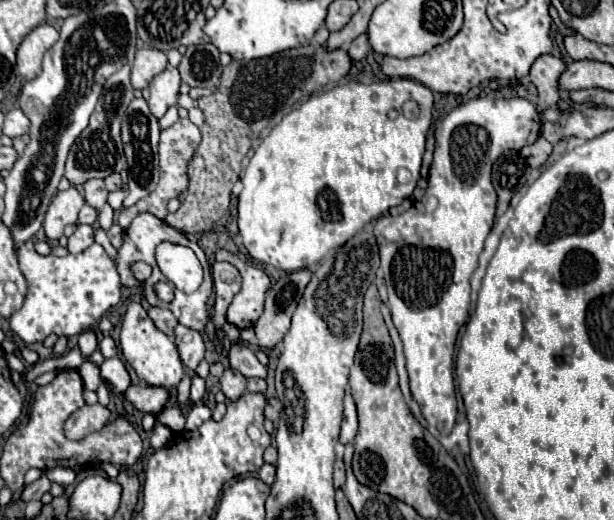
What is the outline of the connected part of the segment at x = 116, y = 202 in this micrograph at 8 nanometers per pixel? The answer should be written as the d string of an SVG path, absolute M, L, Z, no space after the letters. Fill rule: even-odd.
M122 188L114 192L109 192L108 203L114 210L120 210L123 208L123 202L128 195L128 190Z

